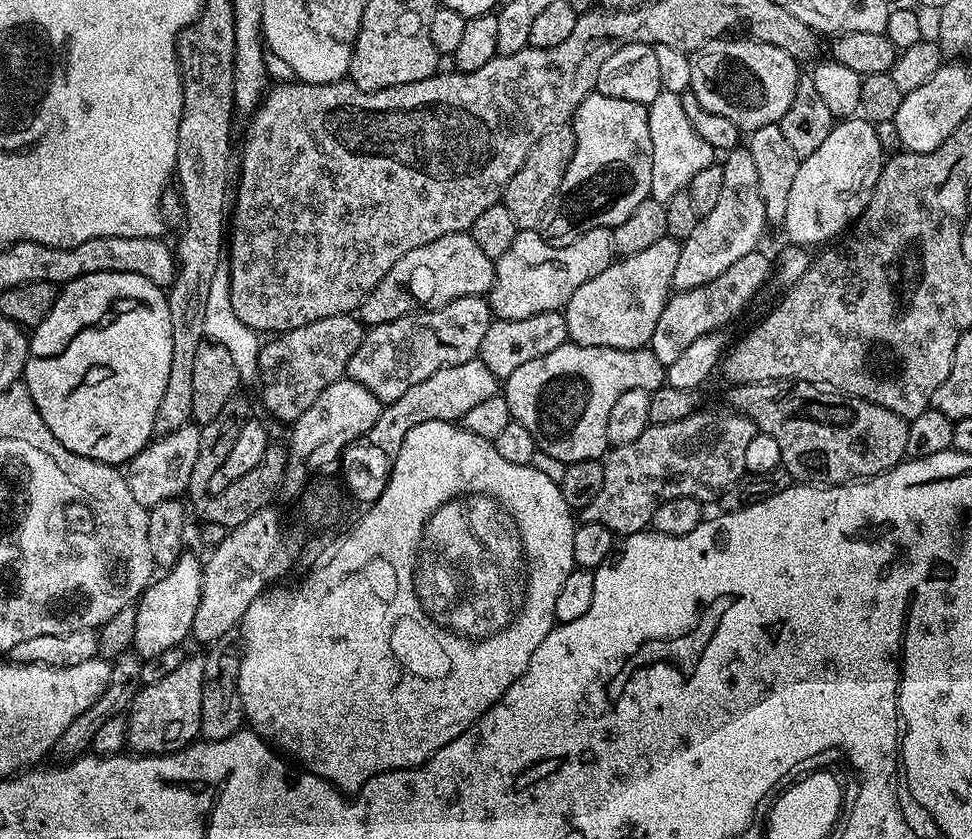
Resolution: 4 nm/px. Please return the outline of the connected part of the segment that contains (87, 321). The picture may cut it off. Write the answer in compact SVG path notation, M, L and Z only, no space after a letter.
M86 274L57 291L50 314L31 333L22 383L34 398L42 422L66 450L103 464L124 466L153 439L158 402L162 402L166 378L170 376L170 350L174 350L174 342L170 338L170 306L165 289L150 282L150 278L142 278L142 274Z

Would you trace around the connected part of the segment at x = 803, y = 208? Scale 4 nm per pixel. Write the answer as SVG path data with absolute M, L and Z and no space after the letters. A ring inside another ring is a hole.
M847 117L833 125L830 134L826 136L826 141L822 142L813 154L801 159L798 172L794 174L786 214L782 221L782 227L785 228L791 245L807 248L815 248L814 246L818 244L825 245L855 223L857 217L864 212L865 206L869 204L873 188L881 176L885 162L882 150L884 150L884 143L877 125L864 117Z

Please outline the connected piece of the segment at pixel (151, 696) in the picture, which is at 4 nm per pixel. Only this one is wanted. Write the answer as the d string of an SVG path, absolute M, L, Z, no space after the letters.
M189 655L178 666L178 670L170 670L166 678L159 682L143 685L140 692L132 699L126 713L127 747L136 754L163 754L165 752L181 752L197 739L200 730L200 714L202 712L202 690L204 689L204 656Z

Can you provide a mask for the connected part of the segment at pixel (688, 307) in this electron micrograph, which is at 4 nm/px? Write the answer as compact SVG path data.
M760 250L752 251L742 257L723 276L714 278L702 286L694 286L685 291L673 291L668 297L666 306L658 318L658 326L654 326L652 343L650 345L657 365L667 366L678 358L684 348L694 342L694 338L702 338L710 332L723 329L723 324L732 316L735 308L748 303L752 295L764 284L764 279L770 276L770 260L763 256Z

